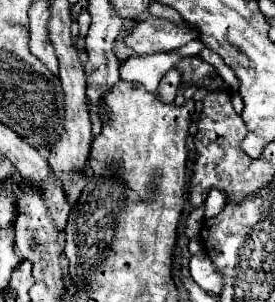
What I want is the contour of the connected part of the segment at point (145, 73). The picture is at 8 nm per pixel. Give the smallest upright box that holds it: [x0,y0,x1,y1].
[121,40,205,90]

